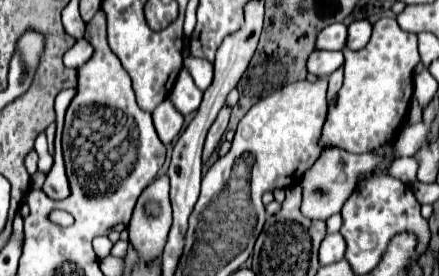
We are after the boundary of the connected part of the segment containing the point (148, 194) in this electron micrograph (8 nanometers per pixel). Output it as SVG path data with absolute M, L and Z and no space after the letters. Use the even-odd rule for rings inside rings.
M162 176L154 180L136 202L128 232L130 242L140 254L140 260L154 260L162 256L162 248L172 224L168 188L168 176Z

